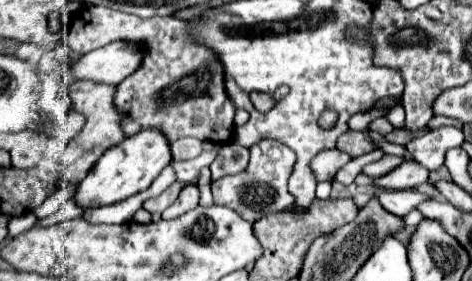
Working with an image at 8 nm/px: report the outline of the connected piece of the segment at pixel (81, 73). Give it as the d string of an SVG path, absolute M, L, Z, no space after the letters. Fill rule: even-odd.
M129 41L109 43L101 49L95 49L73 63L73 67L63 75L65 83L77 79L91 79L97 83L117 85L129 77L143 63L143 49Z

